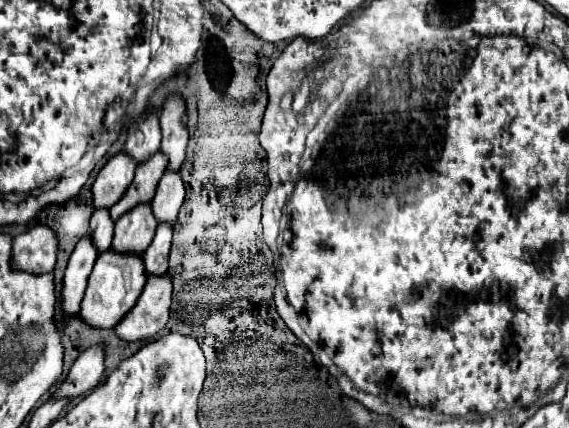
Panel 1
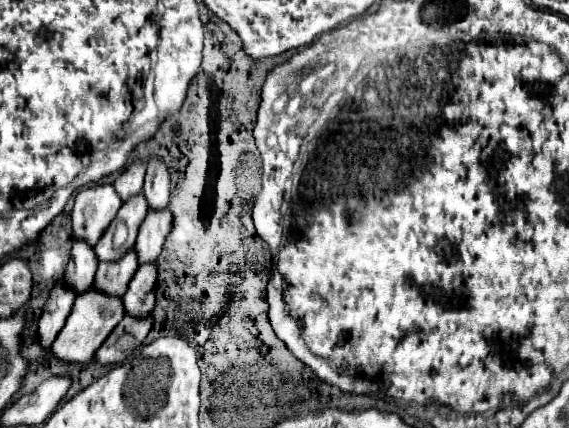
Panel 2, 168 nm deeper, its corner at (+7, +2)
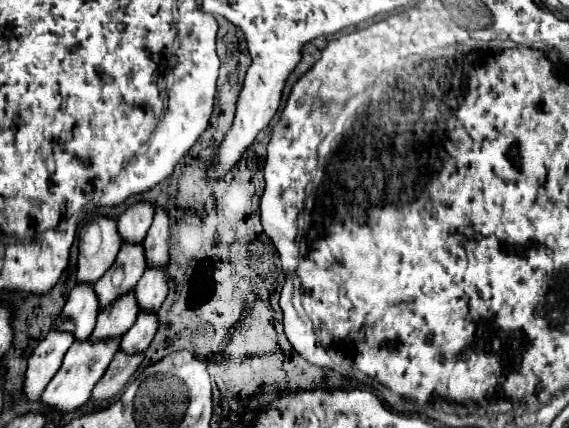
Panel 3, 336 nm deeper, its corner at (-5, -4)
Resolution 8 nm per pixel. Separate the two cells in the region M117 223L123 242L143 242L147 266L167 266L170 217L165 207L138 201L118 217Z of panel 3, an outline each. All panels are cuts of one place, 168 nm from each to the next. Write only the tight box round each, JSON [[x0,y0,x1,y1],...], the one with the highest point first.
[[118,201,155,242],[143,207,170,266]]

